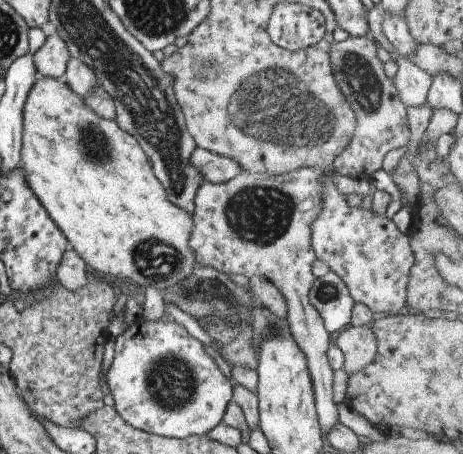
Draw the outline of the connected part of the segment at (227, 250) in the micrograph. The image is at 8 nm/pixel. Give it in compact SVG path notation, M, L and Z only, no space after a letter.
M300 168L292 172L272 176L269 174L254 174L242 171L228 182L209 183L204 181L194 195L194 210L192 222L194 228L190 232L190 252L194 254L196 265L213 268L224 274L238 276L260 276L270 281L270 284L280 292L284 299L287 328L296 342L296 346L306 356L306 370L310 376L310 384L314 392L314 406L321 435L324 437L338 423L336 405L332 402L332 372L327 361L326 351L330 346L330 336L324 328L324 323L318 311L308 300L308 291L315 279L310 268L315 259L310 244L310 222L318 216L322 208L322 172L316 168Z

